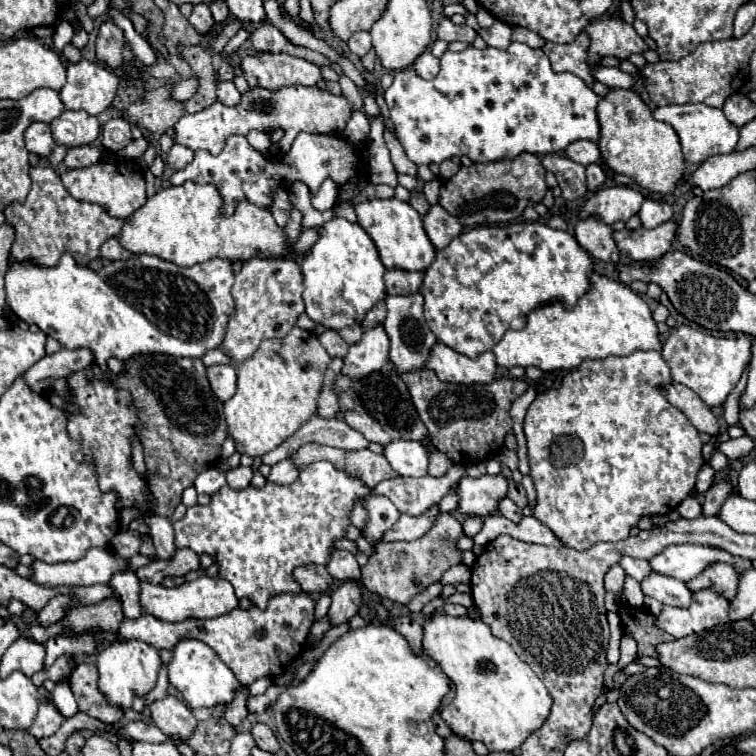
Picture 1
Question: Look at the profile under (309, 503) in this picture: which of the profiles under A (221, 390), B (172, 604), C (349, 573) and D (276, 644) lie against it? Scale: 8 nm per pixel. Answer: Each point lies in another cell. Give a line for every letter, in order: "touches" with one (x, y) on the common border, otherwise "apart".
A: apart
B: touches (230, 585)
C: touches (329, 557)
D: touches (273, 597)

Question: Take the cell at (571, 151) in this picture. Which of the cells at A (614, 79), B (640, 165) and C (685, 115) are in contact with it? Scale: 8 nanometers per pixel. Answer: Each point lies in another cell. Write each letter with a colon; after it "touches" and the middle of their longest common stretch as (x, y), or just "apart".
A: apart
B: touches (599, 149)
C: apart

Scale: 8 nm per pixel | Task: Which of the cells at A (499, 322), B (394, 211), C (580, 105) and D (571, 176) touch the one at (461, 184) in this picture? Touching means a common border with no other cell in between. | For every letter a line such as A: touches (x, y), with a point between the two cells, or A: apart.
A: touches (492, 224)
B: apart
C: touches (509, 159)
D: touches (542, 164)

